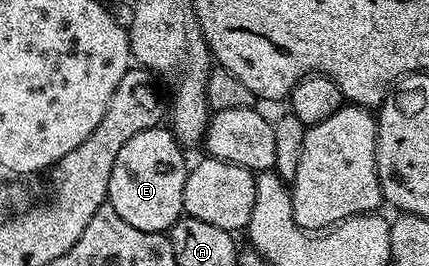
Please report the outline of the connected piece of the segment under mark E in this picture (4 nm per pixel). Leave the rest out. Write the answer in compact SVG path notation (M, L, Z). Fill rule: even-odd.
M168 127L139 130L135 138L129 139L119 149L119 155L115 158L109 183L108 207L113 208L123 222L131 222L135 230L168 233L185 210L183 186L187 163L184 155L186 153Z

